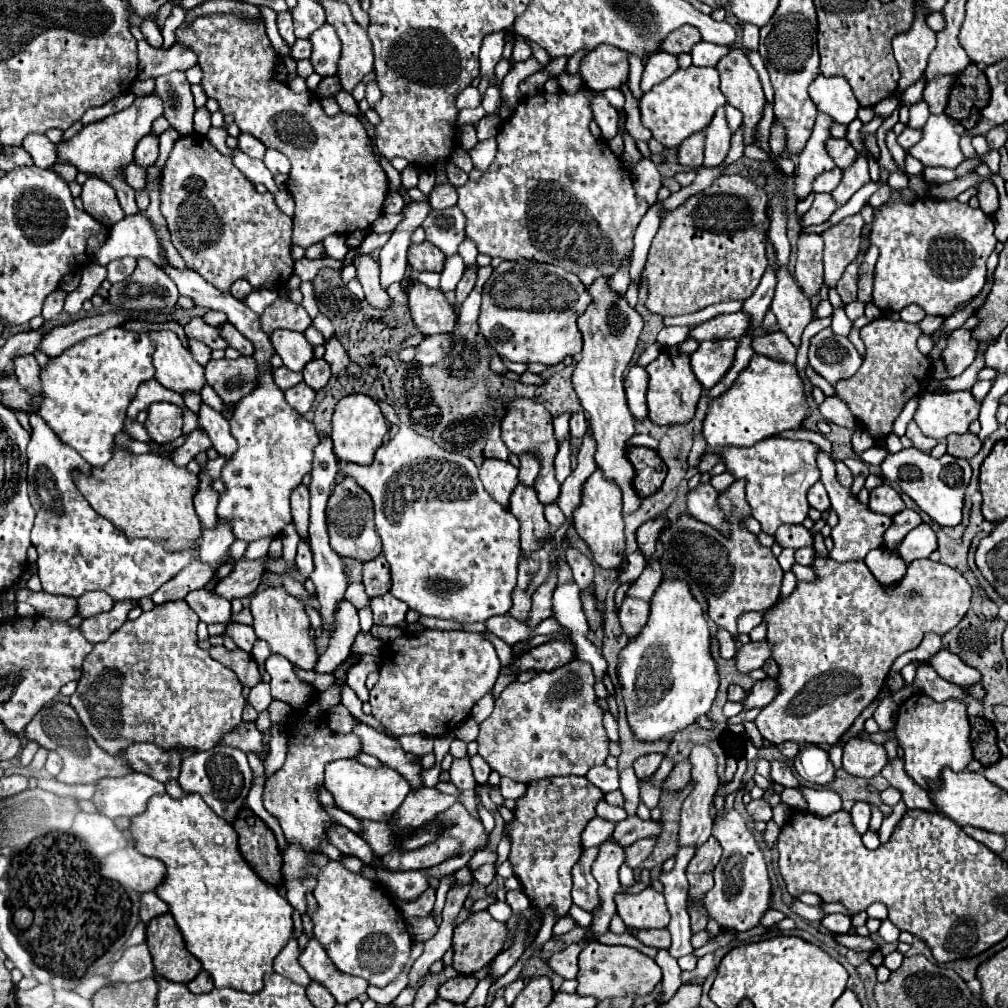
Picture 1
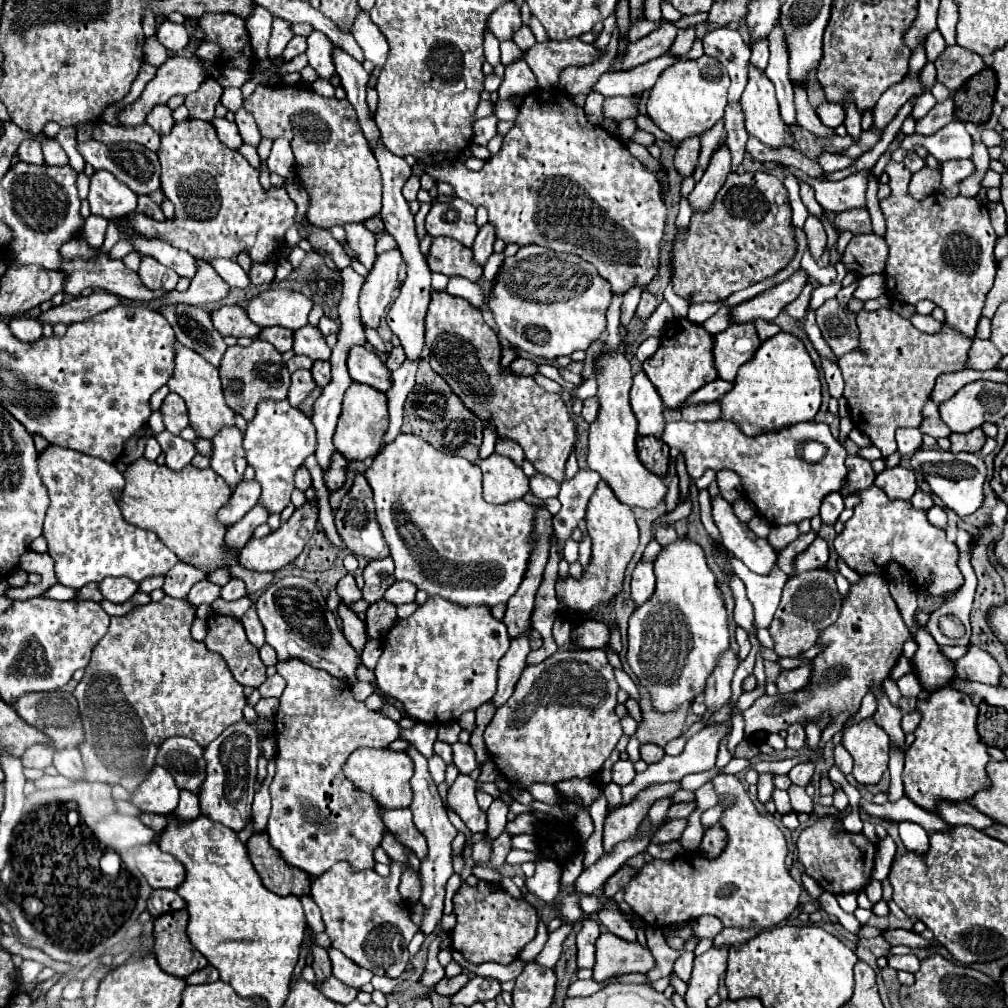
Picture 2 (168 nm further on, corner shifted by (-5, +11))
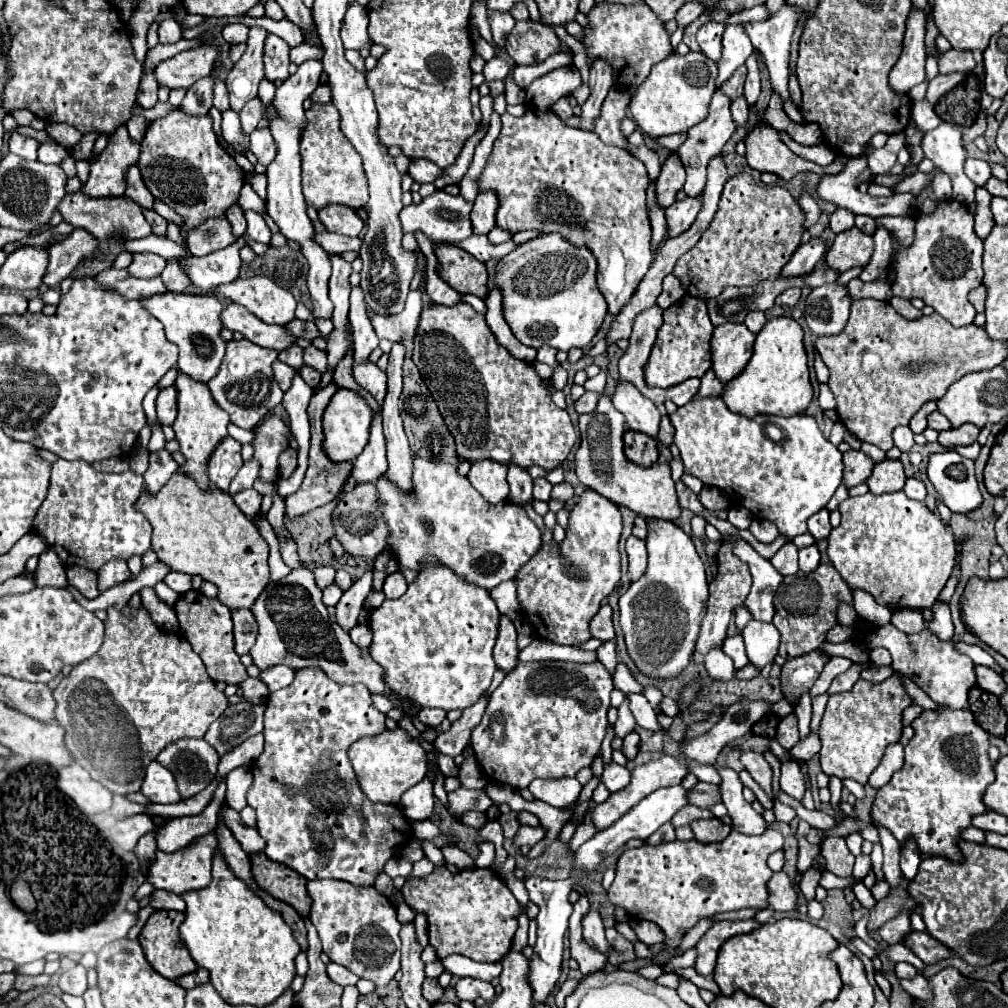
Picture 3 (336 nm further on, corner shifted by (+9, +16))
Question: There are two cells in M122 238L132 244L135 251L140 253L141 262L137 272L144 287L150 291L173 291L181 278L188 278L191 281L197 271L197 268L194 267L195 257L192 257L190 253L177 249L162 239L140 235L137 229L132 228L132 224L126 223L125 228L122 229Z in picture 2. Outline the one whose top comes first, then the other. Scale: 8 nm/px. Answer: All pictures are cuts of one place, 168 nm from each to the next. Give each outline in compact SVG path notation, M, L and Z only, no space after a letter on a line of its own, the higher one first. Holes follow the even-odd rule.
M126 223L122 229L122 238L132 244L140 256L154 257L161 265L173 269L181 278L191 281L197 271L194 267L195 257L190 253L177 249L162 239L140 235L137 229L132 228L132 224Z
M141 256L137 272L144 287L153 292L173 291L181 279L178 273L173 272L173 269L161 265L158 260L149 256Z

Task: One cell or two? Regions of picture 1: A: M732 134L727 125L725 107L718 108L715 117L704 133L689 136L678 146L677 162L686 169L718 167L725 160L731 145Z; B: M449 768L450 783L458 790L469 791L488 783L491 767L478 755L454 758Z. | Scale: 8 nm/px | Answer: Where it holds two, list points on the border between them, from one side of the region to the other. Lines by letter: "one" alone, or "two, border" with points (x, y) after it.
A: two, border (704, 133), (703, 149), (702, 164)
B: two, border (470, 758), (469, 765), (477, 785)

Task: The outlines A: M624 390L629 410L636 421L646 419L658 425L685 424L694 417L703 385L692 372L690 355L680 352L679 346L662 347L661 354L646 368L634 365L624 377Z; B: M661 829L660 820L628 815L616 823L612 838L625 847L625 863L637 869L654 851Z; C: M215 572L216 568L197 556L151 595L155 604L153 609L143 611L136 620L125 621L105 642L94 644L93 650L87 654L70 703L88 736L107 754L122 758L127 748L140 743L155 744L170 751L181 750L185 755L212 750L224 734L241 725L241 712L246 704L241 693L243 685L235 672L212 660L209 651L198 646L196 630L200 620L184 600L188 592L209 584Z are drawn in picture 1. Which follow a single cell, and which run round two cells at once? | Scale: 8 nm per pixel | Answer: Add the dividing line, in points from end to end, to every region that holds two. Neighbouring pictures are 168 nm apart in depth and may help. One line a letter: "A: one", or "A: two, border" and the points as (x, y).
A: two, border (645, 368), (648, 375), (645, 393), (648, 418)
B: two, border (656, 837), (642, 837), (625, 847)
C: two, border (183, 599), (172, 599), (155, 605)

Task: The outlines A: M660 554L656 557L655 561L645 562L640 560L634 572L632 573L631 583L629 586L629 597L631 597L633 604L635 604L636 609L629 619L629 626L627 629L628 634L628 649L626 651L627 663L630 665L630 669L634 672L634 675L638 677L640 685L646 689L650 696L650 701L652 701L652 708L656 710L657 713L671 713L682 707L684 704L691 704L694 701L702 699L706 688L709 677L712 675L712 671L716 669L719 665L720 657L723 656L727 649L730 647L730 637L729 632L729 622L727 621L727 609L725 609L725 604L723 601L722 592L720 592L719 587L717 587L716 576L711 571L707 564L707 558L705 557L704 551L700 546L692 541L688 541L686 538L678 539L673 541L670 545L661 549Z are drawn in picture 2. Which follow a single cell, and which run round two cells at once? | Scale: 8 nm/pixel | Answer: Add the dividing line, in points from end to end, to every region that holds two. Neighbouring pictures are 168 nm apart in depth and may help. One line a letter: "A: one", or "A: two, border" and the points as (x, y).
A: two, border (653, 563), (653, 592), (636, 608)

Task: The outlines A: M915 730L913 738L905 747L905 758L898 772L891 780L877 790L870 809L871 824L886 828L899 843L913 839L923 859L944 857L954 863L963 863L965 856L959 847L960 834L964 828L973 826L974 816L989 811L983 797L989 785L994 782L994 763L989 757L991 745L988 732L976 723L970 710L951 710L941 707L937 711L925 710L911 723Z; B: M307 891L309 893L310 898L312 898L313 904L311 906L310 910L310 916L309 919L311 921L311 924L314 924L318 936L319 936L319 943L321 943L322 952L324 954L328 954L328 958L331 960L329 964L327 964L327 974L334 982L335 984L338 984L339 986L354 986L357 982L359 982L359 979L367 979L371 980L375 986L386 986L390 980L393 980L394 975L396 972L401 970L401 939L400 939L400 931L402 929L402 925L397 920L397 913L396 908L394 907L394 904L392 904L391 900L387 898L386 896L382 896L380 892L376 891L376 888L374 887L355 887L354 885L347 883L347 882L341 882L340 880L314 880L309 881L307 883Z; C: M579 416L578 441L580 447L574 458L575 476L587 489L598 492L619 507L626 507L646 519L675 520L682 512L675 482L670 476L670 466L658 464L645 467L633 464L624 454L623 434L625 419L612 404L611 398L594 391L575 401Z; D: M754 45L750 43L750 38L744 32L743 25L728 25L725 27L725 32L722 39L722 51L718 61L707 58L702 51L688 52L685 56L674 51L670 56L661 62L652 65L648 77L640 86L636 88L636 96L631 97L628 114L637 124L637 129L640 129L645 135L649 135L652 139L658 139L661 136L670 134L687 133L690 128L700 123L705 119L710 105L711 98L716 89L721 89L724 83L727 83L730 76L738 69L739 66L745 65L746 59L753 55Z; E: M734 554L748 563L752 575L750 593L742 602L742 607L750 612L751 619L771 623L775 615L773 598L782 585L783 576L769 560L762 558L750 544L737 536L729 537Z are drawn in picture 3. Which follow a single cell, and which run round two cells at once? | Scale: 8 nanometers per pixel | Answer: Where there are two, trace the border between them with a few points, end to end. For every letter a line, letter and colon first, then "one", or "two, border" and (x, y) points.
A: one
B: two, border (331, 961), (340, 966), (347, 967), (359, 978)
C: two, border (600, 395), (596, 407), (591, 412), (580, 415)
D: two, border (715, 63), (717, 71), (714, 75), (714, 85), (717, 88)
E: one

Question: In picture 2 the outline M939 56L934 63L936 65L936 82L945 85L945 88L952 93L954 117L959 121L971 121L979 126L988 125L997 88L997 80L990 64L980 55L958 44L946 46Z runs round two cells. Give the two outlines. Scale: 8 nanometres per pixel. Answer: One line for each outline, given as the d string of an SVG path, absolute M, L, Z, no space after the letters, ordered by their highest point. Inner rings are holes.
M960 45L946 46L936 59L936 82L945 85L953 93L988 66L986 59Z
M988 64L951 94L954 101L954 117L959 121L971 121L979 126L988 125L992 105L995 103L996 88L997 80Z

